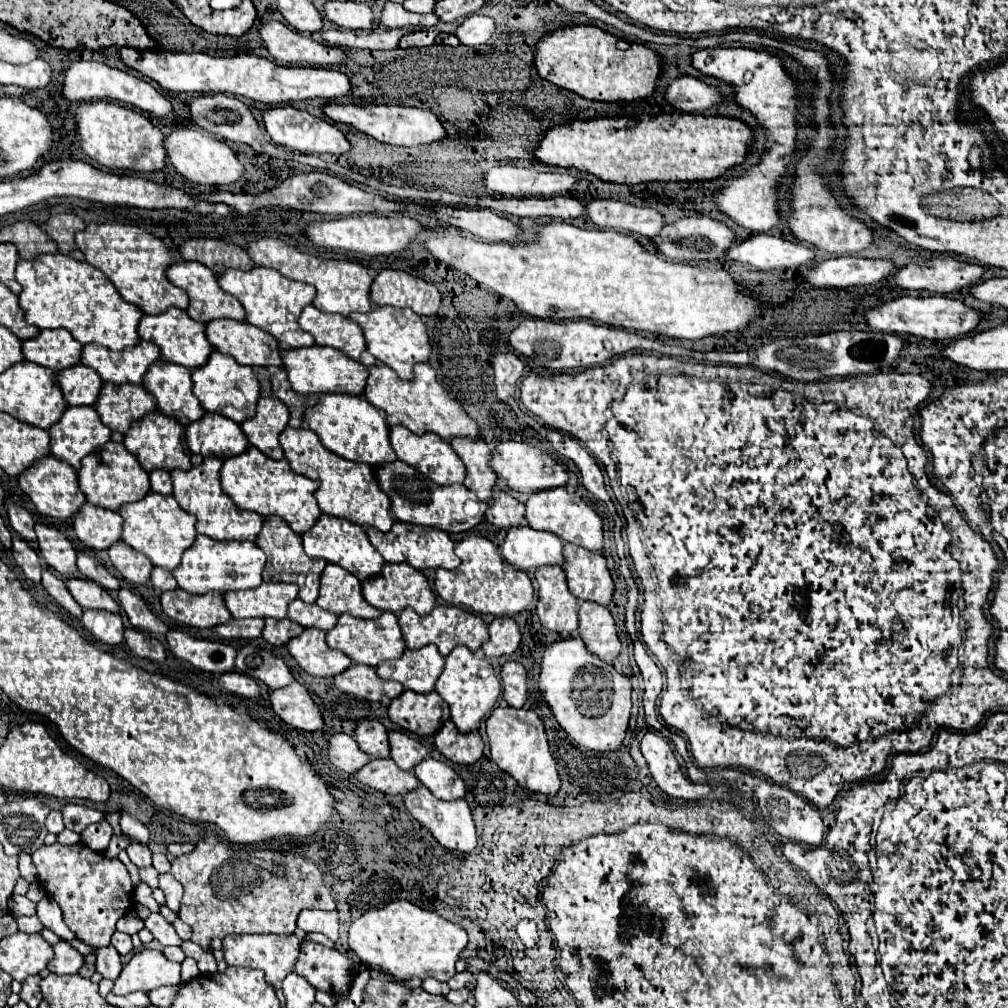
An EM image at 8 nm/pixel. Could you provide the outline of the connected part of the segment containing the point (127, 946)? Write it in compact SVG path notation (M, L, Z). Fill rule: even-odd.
M114 933L112 935L112 945L118 949L118 953L120 955L128 955L130 951L132 951L132 939L130 939L130 935L126 935L126 933Z

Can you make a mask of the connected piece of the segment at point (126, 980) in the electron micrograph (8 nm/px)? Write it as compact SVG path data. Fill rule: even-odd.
M142 949L122 969L112 993L128 995L132 991L152 991L162 985L180 985L180 963L168 961L160 951Z

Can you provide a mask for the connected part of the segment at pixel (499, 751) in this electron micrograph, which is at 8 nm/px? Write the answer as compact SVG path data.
M498 707L486 719L486 735L490 743L492 761L512 775L520 787L544 793L548 797L556 797L562 781L556 769L556 761L548 747L548 737L544 733L544 725L534 711L514 709L514 707Z

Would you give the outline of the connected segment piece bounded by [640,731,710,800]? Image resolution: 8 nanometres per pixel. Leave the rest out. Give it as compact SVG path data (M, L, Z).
M648 731L640 747L642 747L642 755L648 761L654 781L664 793L684 800L699 800L710 793L708 783L694 783L682 773L670 743L660 733Z

